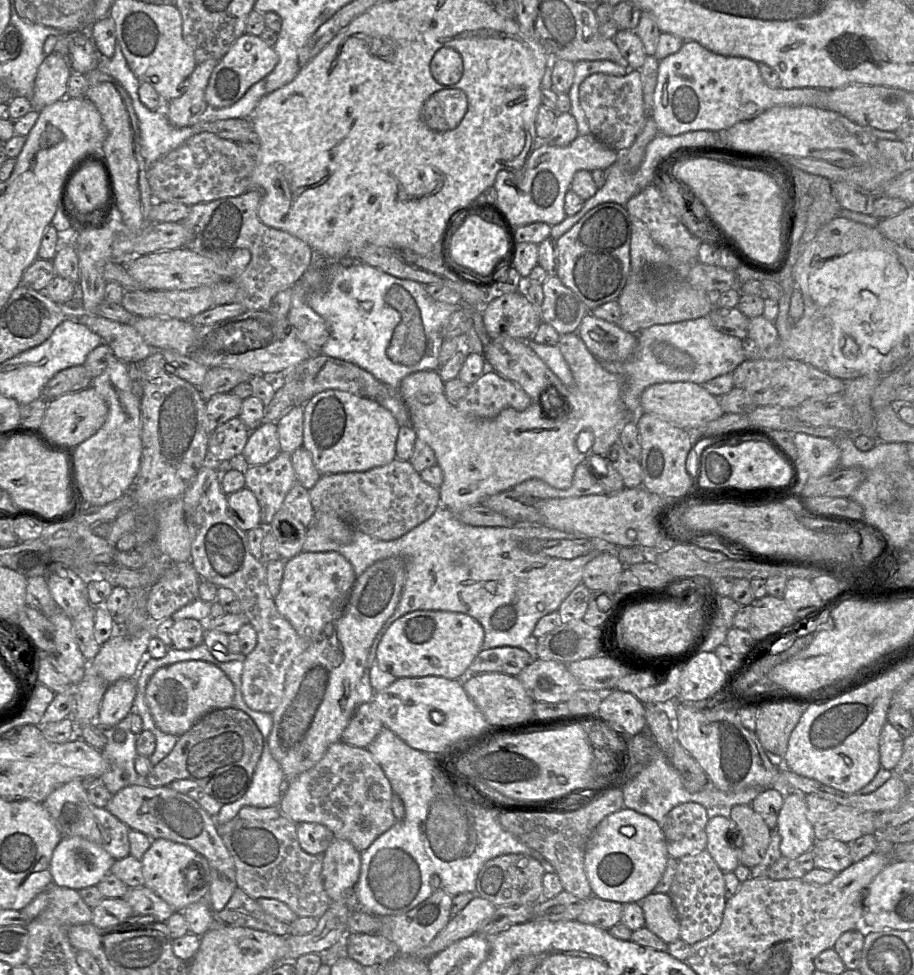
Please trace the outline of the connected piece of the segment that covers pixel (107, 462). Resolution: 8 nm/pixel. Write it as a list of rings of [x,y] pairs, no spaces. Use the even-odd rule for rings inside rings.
[[[112,356],[106,370],[93,379],[90,387],[107,403],[108,415],[102,427],[75,448],[77,503],[80,509],[103,506],[131,492],[140,471],[142,455],[141,399],[132,390],[128,364]]]

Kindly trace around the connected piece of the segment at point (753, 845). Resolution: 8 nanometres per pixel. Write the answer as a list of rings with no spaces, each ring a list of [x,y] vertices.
[[[735,805],[726,812],[742,837],[740,864],[752,869],[766,853],[771,829],[751,805]]]

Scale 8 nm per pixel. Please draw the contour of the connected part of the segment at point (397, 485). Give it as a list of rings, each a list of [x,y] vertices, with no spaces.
[[[394,459],[385,466],[364,472],[348,472],[321,475],[316,485],[309,490],[312,507],[316,512],[336,516],[346,521],[355,530],[383,541],[396,540],[417,527],[437,510],[440,504],[439,488],[422,480],[409,461]]]

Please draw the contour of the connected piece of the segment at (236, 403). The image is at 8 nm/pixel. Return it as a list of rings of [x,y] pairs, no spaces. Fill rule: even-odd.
[[[230,393],[215,394],[206,401],[207,433],[211,435],[219,426],[239,417],[243,400]]]

